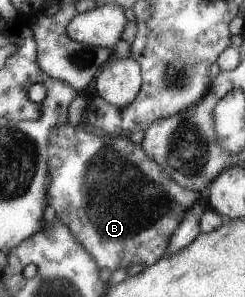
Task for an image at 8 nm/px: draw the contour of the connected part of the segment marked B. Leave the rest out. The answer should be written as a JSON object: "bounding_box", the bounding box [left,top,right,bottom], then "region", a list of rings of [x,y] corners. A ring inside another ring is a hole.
{"bounding_box":[48,122,202,271],"region":[[[68,122],[60,124],[60,126],[54,126],[49,132],[48,141],[48,154],[49,154],[49,171],[50,171],[50,186],[49,186],[49,205],[54,210],[55,219],[58,222],[62,222],[66,228],[73,234],[73,237],[77,239],[79,243],[86,249],[86,254],[90,254],[90,258],[94,259],[94,262],[98,263],[98,268],[108,268],[113,271],[117,268],[128,268],[132,264],[140,264],[141,266],[150,266],[162,258],[166,250],[166,242],[174,232],[174,229],[180,224],[182,217],[185,217],[186,211],[190,210],[190,207],[197,205],[197,202],[202,198],[202,194],[199,191],[191,191],[185,187],[178,186],[177,182],[174,182],[170,178],[169,174],[162,170],[158,166],[154,159],[150,158],[144,150],[142,150],[141,144],[137,145],[130,141],[127,134],[92,134],[92,132],[86,132],[78,126],[72,126]]]}

